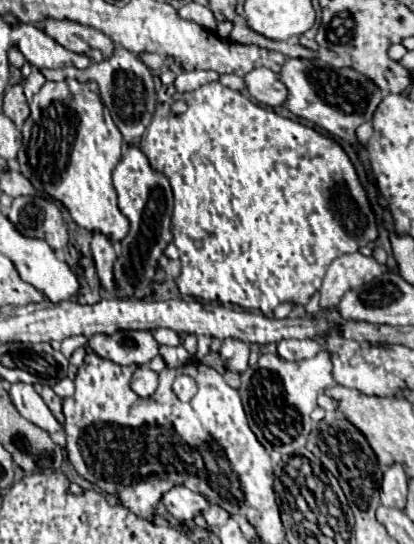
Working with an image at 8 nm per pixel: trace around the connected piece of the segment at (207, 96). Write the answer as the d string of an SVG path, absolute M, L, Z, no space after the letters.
M218 81L208 83L192 93L176 93L174 99L184 99L188 105L188 111L174 117L174 115L170 115L170 103L158 103L152 123L148 127L148 145L146 145L146 137L144 137L140 141L140 149L148 157L150 167L154 171L162 173L164 177L168 177L173 191L173 239L166 247L164 255L169 259L180 259L180 263L182 263L182 273L176 279L182 295L192 295L192 297L220 301L220 303L232 303L232 305L240 305L244 309L260 309L262 313L272 313L272 309L284 301L306 305L308 299L320 289L322 277L324 277L328 265L336 257L340 257L344 253L354 253L378 237L376 217L374 217L370 201L358 181L357 172L353 164L350 163L348 155L342 151L342 147L334 139L324 137L318 131L314 131L312 127L306 127L298 121L280 117L272 109L260 107L258 103L244 97L240 91L232 91Z

